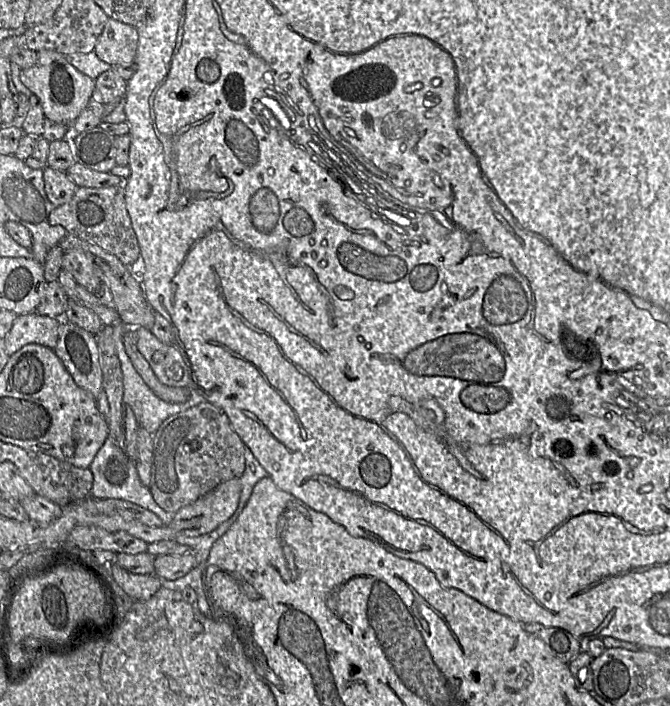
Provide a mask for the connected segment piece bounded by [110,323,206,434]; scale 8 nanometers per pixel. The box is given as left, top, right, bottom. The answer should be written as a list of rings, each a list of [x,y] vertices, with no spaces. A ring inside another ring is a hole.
[[[119,323],[110,326],[113,326],[113,339],[123,373],[123,402],[133,410],[139,427],[154,434],[169,416],[206,401],[196,392],[190,392],[189,399],[183,403],[170,403],[159,398],[136,371],[125,351],[126,325]]]

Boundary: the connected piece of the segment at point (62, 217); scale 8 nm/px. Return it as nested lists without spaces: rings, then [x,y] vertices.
[[[123,185],[105,188],[78,187],[67,203],[51,211],[49,222],[51,225],[61,225],[68,234],[96,244],[116,256],[127,267],[131,267],[140,256],[137,236],[126,208]]]

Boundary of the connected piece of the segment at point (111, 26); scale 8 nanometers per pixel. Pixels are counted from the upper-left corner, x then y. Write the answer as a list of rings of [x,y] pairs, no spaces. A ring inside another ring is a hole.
[[[109,18],[93,51],[100,60],[111,66],[117,66],[133,63],[137,48],[137,28]]]

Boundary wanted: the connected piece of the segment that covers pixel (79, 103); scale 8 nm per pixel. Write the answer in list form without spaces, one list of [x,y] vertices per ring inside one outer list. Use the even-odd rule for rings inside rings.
[[[54,50],[37,52],[35,64],[20,72],[21,82],[39,99],[46,119],[56,123],[71,125],[87,106],[95,91],[95,80],[78,71],[67,60],[64,54]]]

